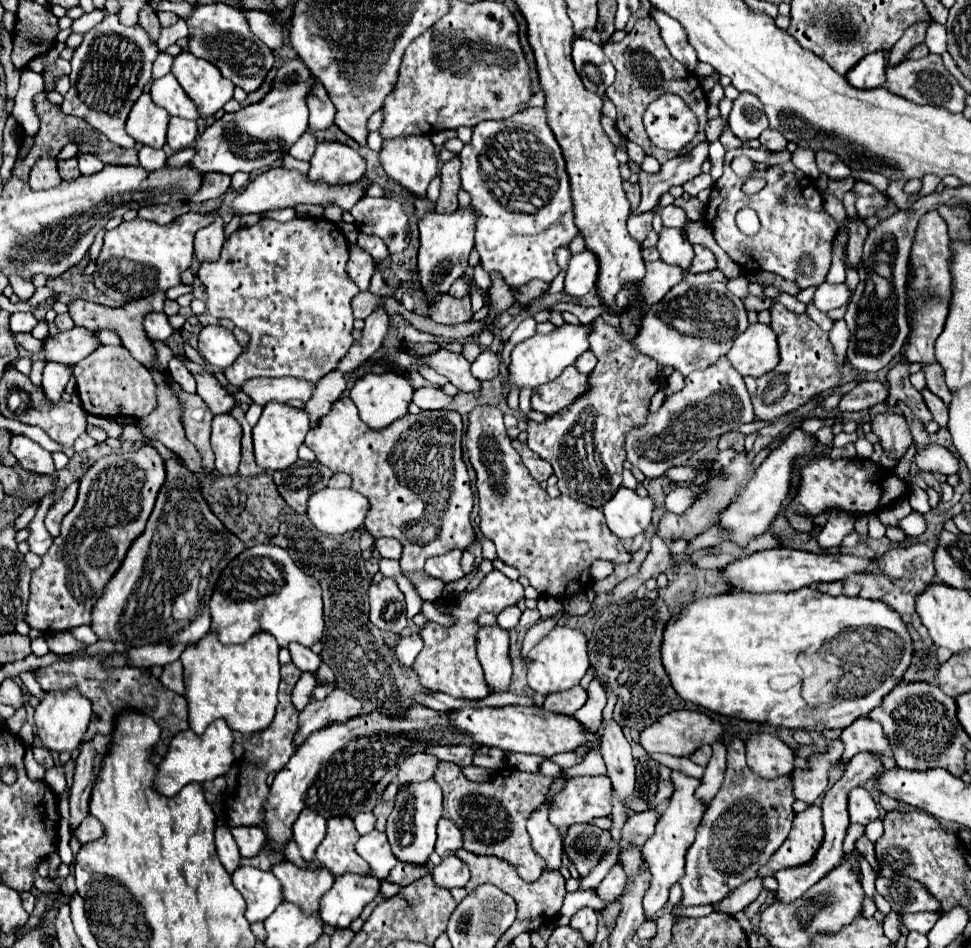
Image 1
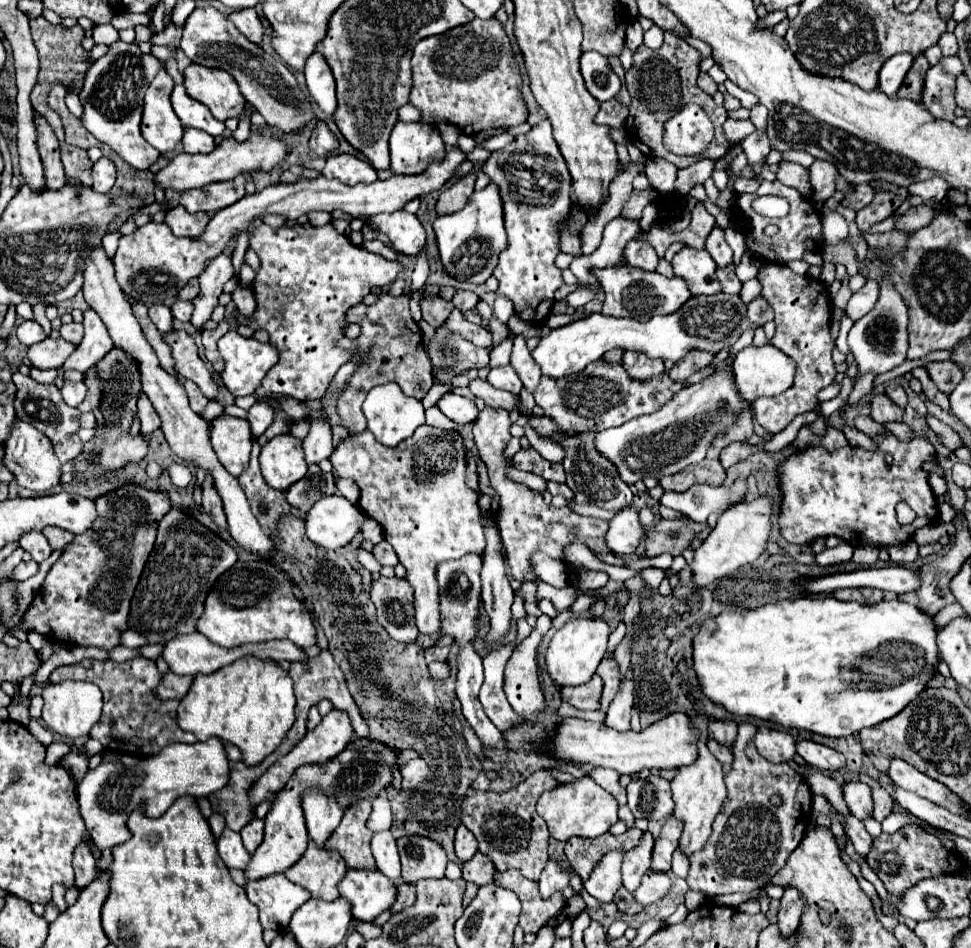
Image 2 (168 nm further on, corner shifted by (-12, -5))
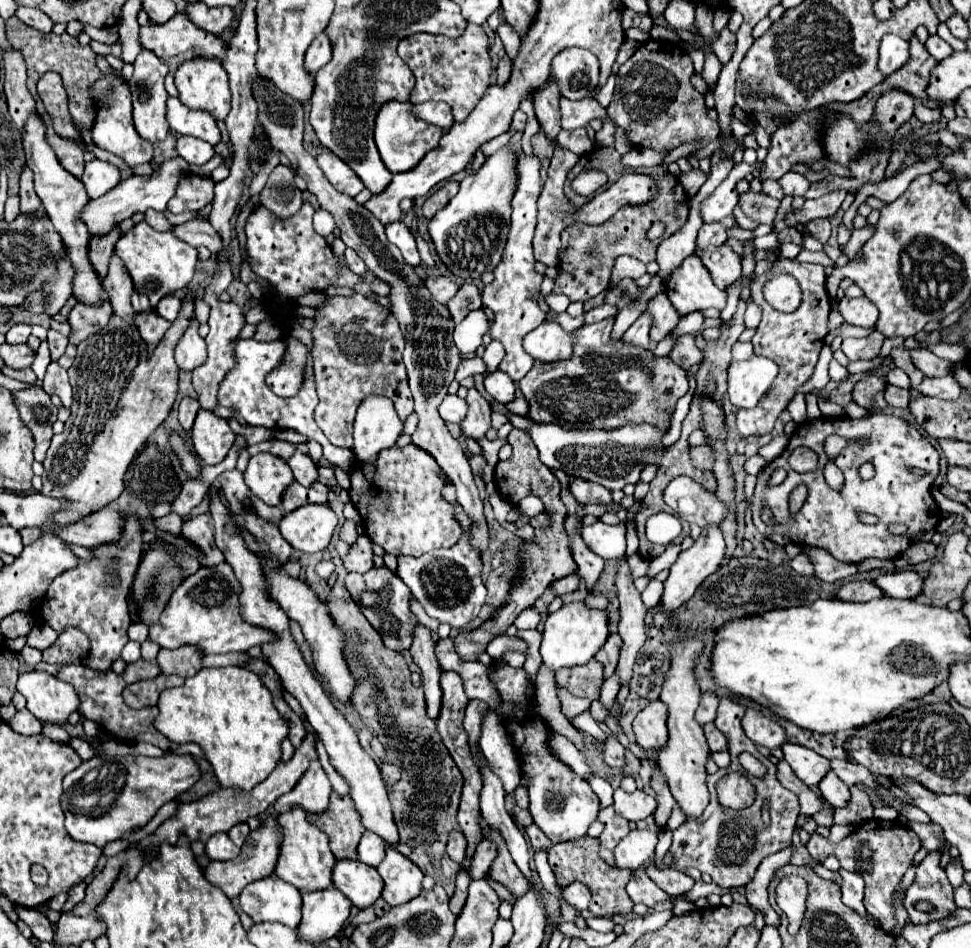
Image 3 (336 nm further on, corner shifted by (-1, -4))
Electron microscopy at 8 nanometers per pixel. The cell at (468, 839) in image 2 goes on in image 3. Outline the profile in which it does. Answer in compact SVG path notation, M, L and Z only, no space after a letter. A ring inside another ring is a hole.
M453 830L449 834L449 842L447 842L447 854L455 860L455 862L463 862L465 860L465 848L467 848L467 840L463 836L461 830Z

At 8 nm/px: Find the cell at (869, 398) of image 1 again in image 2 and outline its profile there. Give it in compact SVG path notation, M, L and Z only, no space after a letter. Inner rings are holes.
M890 381L888 387L886 387L886 391L888 391L888 397L890 397L896 405L906 407L906 391L904 391L896 381Z

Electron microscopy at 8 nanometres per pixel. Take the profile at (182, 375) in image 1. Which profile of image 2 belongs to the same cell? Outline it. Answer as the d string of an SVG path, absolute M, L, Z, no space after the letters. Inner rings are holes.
M184 381L184 387L186 387L188 399L190 399L192 411L198 413L198 415L202 415L204 407L206 407L206 403L208 403L208 397L204 397L204 395L200 393L200 389L196 389L196 383L192 383L192 381Z

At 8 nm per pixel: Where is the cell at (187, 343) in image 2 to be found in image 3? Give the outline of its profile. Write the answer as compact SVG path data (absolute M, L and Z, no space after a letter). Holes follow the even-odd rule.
M155 310L137 314L137 316L135 316L135 324L137 324L137 328L139 328L141 338L143 338L145 344L147 344L147 352L149 352L149 354L151 354L153 348L163 340L165 332L171 328L171 322L165 322Z

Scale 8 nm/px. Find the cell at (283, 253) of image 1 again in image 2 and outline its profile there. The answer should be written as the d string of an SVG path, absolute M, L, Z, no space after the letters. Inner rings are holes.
M330 223L324 227L312 227L312 225L294 225L294 227L270 227L270 225L258 225L252 233L250 247L258 253L262 265L254 279L254 295L256 295L256 315L252 321L246 317L236 315L238 323L250 325L254 329L266 329L270 333L270 343L280 351L280 361L268 371L264 377L260 389L256 389L258 401L248 410L250 421L250 433L252 437L264 435L264 431L274 421L274 409L268 399L290 395L298 401L310 401L310 399L322 399L326 389L332 383L332 377L350 359L350 353L346 349L338 349L334 345L336 339L342 339L342 327L346 325L346 309L352 305L358 305L364 295L370 293L372 287L388 285L396 279L396 275L402 271L402 265L398 261L384 261L382 257L374 257L374 253L368 253L366 249L354 245L346 235L340 235Z

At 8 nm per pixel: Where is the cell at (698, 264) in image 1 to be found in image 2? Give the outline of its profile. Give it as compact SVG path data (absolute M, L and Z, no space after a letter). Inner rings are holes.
M714 227L712 233L706 239L706 251L712 255L712 259L716 261L718 267L730 265L732 263L732 249L724 239L724 229Z

